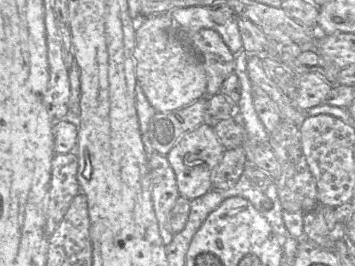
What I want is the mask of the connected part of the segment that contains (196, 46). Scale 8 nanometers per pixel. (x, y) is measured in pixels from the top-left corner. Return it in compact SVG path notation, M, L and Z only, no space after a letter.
M176 25L176 35L189 43L203 62L207 75L206 96L219 93L224 80L233 73L235 66L235 55L220 34L213 29L192 31Z

